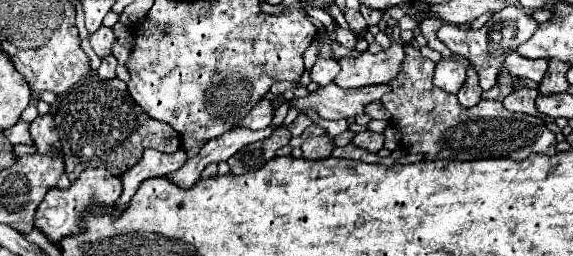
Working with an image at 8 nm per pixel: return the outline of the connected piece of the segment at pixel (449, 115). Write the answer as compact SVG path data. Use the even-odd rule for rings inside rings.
M405 47L405 69L401 69L401 77L389 81L391 93L381 99L391 113L393 125L403 135L401 145L407 153L423 153L425 161L473 161L493 157L521 161L531 153L557 153L555 135L541 119L507 111L501 101L479 101L477 107L461 107L453 93L445 93L433 85L433 71L433 61L425 59L415 47Z

